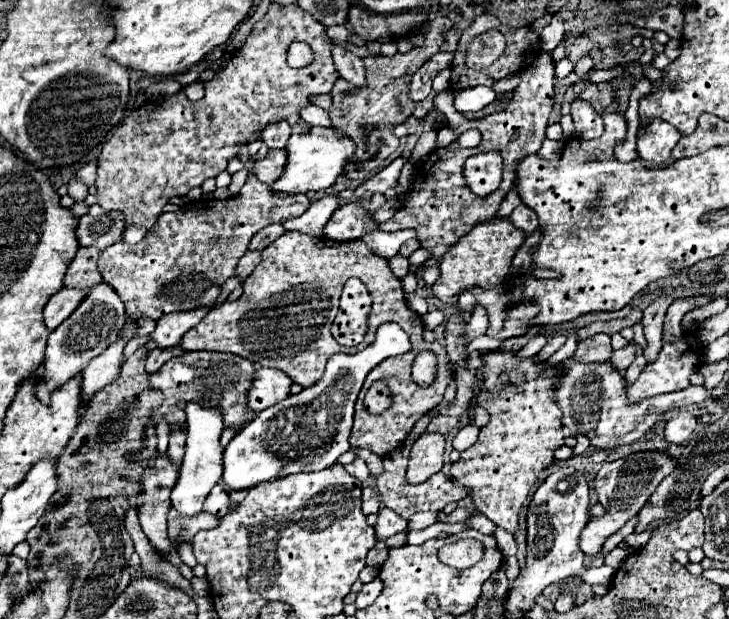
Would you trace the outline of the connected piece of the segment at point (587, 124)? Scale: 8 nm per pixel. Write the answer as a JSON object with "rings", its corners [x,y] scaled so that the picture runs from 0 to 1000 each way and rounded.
{"rings":[[[787,160],[785,189],[787,189],[790,215],[796,225],[820,225],[826,218],[826,212],[829,212],[826,189],[815,179],[815,173],[809,166]]]}

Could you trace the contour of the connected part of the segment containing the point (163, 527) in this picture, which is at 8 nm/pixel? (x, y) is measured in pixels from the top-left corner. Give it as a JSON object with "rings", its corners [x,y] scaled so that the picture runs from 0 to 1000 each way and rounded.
{"rings":[[[214,735],[214,748],[209,754],[203,754],[195,771],[192,771],[192,800],[189,800],[189,813],[187,813],[187,822],[189,822],[189,835],[192,835],[192,848],[195,848],[195,858],[198,864],[203,868],[206,880],[214,887],[214,893],[219,893],[222,900],[228,900],[233,893],[233,887],[239,884],[236,874],[230,871],[230,845],[228,845],[228,835],[230,835],[230,826],[233,826],[233,793],[239,790],[241,777],[244,777],[244,751],[239,751],[230,735]]]}

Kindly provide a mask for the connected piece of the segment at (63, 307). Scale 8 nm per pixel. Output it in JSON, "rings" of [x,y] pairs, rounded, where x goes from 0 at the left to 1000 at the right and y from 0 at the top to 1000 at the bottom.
{"rings":[[[88,464],[77,477],[71,477],[66,493],[60,496],[63,528],[71,535],[85,519],[91,519],[104,502],[104,496],[115,486],[118,477],[121,477],[121,467],[93,467],[93,464]]]}

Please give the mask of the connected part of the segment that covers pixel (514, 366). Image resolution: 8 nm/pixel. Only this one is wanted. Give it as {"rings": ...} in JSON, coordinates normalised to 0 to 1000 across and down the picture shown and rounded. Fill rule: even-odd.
{"rings":[[[669,570],[661,577],[661,606],[664,622],[661,635],[653,641],[653,654],[672,664],[672,683],[658,693],[658,709],[639,729],[631,732],[631,742],[620,748],[620,774],[647,790],[647,806],[653,822],[664,829],[672,842],[694,858],[705,861],[711,851],[711,829],[724,803],[727,787],[738,774],[738,767],[760,745],[760,729],[774,719],[774,700],[768,683],[768,658],[757,648],[757,622],[763,622],[765,593],[746,596],[749,586],[738,586],[733,580],[713,583],[705,570]]]}

